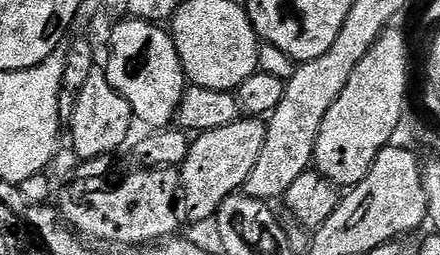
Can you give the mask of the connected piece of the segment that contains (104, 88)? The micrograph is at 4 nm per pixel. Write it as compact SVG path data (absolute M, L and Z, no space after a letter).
M95 69L83 85L83 93L77 95L75 113L67 121L67 139L73 142L73 151L78 160L98 159L104 155L112 156L129 139L129 130L135 124L131 105L107 81L104 70Z

